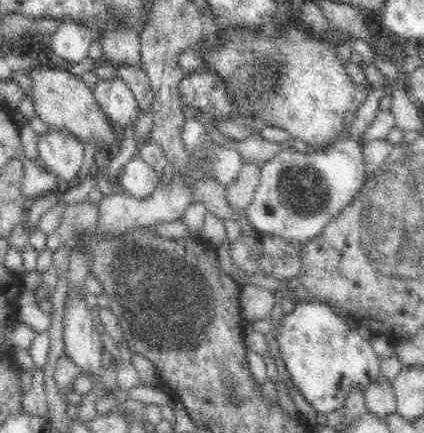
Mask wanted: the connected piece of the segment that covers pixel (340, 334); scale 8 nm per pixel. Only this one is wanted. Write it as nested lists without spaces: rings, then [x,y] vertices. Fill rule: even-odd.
[[[306,301],[298,304],[290,315],[284,317],[282,330],[278,333],[277,346],[291,381],[296,384],[296,389],[298,388],[302,396],[318,413],[328,414],[334,409],[343,408],[347,394],[353,386],[366,387],[380,374],[381,362],[369,341],[364,341],[356,330],[348,329],[328,303]]]

